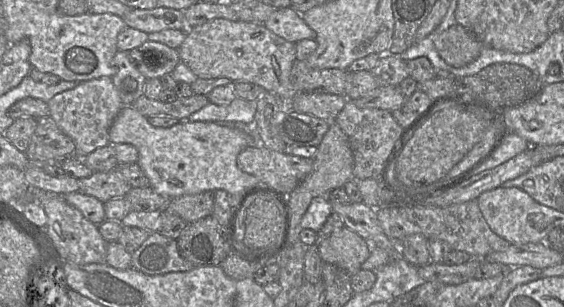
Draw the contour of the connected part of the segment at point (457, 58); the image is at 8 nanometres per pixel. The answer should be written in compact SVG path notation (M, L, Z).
M458 23L439 34L433 42L439 56L456 68L476 60L483 49L476 35Z

